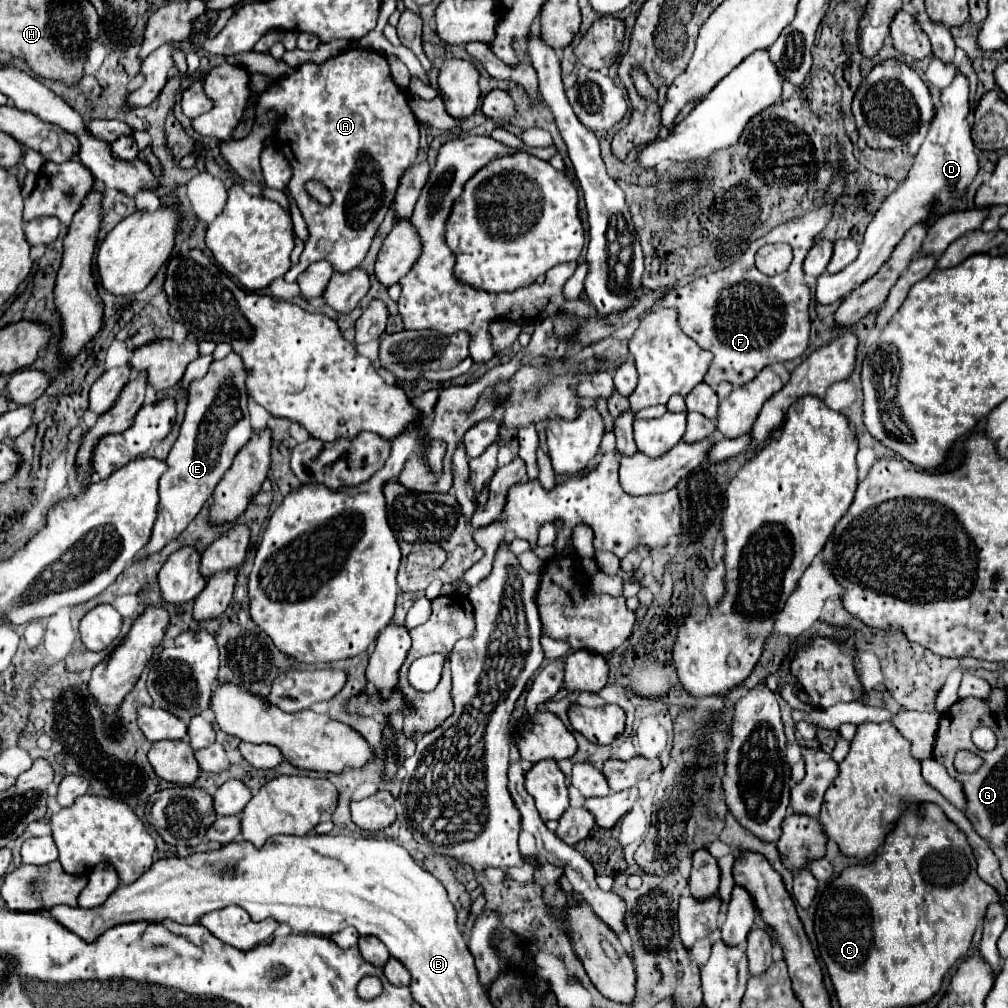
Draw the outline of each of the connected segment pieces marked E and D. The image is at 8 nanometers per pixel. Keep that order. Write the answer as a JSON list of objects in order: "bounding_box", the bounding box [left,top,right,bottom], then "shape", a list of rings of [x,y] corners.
[{"bounding_box":[137,352,253,558],"shape":[[[231,352],[223,360],[213,360],[207,374],[189,384],[189,404],[177,442],[167,456],[167,472],[159,480],[159,512],[153,534],[145,550],[137,558],[159,552],[167,542],[175,540],[187,524],[199,514],[207,498],[213,494],[221,476],[233,464],[235,454],[243,448],[253,428],[247,412],[247,368],[239,354]]]},{"bounding_box":[815,72,977,304],"shape":[[[961,72],[955,74],[953,82],[941,90],[941,108],[937,108],[929,132],[925,136],[925,142],[921,144],[915,164],[909,170],[909,176],[897,186],[897,190],[883,200],[879,212],[869,222],[865,230],[865,240],[859,250],[859,258],[843,268],[839,274],[821,274],[817,280],[815,298],[821,304],[833,304],[835,300],[847,296],[853,288],[857,288],[861,282],[871,278],[891,256],[897,242],[905,236],[905,232],[919,222],[925,222],[929,218],[931,210],[937,210],[939,214],[947,214],[955,210],[961,194],[967,190],[971,180],[977,174],[977,154],[975,144],[971,140],[971,126],[969,126],[969,80]]]}]

